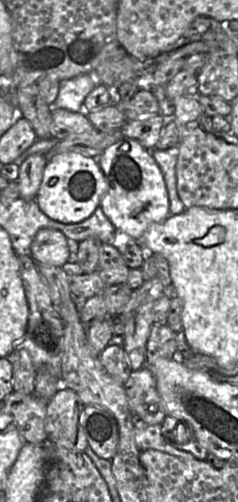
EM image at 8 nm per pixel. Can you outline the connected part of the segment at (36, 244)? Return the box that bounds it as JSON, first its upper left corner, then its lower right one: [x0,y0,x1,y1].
[31,229,70,267]

